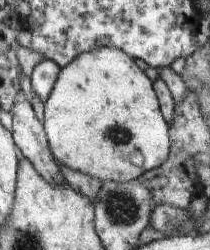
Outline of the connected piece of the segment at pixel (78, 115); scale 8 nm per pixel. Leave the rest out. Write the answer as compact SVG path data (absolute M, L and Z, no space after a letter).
M101 47L71 61L60 69L56 84L44 103L45 133L57 161L74 171L100 179L101 182L125 183L165 164L169 159L169 127L159 111L159 101L151 79L137 67L128 53L116 47Z

